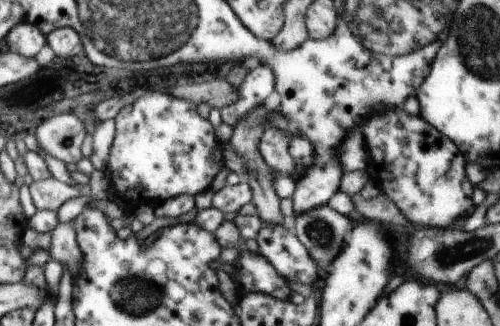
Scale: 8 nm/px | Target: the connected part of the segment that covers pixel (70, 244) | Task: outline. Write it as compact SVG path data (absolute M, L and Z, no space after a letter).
M58 223L49 233L48 255L54 261L65 263L72 279L80 269L81 260L81 253L76 245L74 229L71 229L65 223Z

